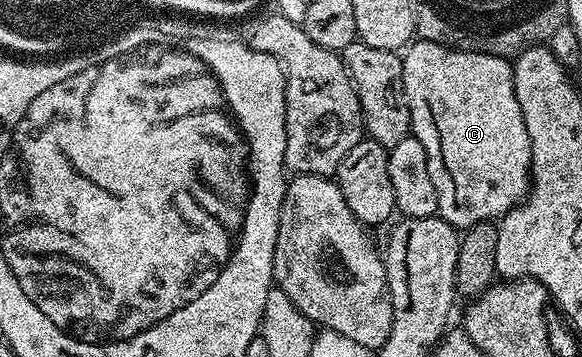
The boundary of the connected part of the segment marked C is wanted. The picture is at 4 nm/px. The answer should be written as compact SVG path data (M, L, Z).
M424 41L412 42L406 48L402 61L403 88L411 114L411 134L421 141L425 149L429 177L433 177L433 189L437 189L439 218L457 229L502 219L527 198L531 186L529 133L513 89L512 64L499 55L460 51L454 46Z

